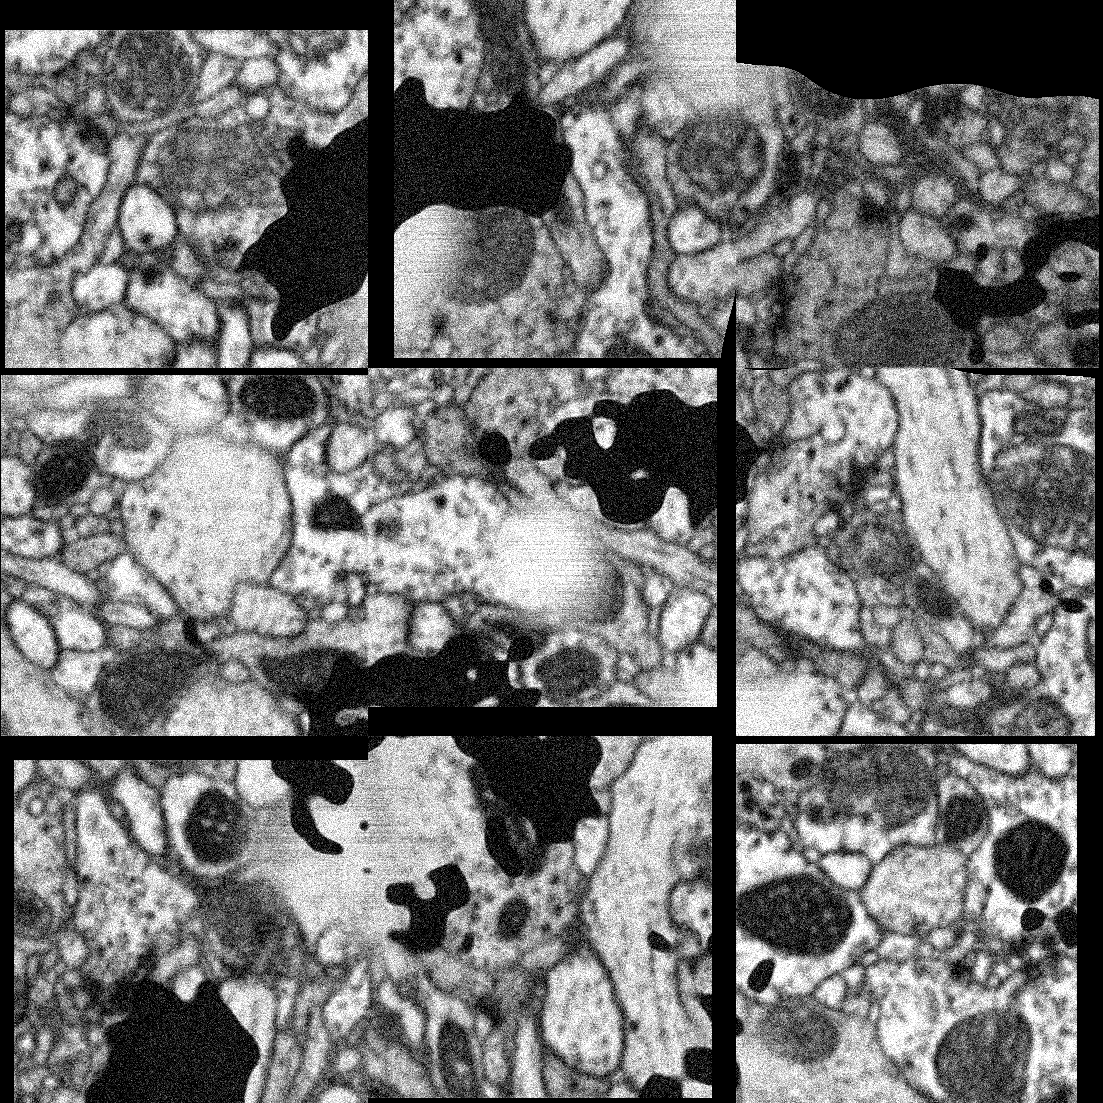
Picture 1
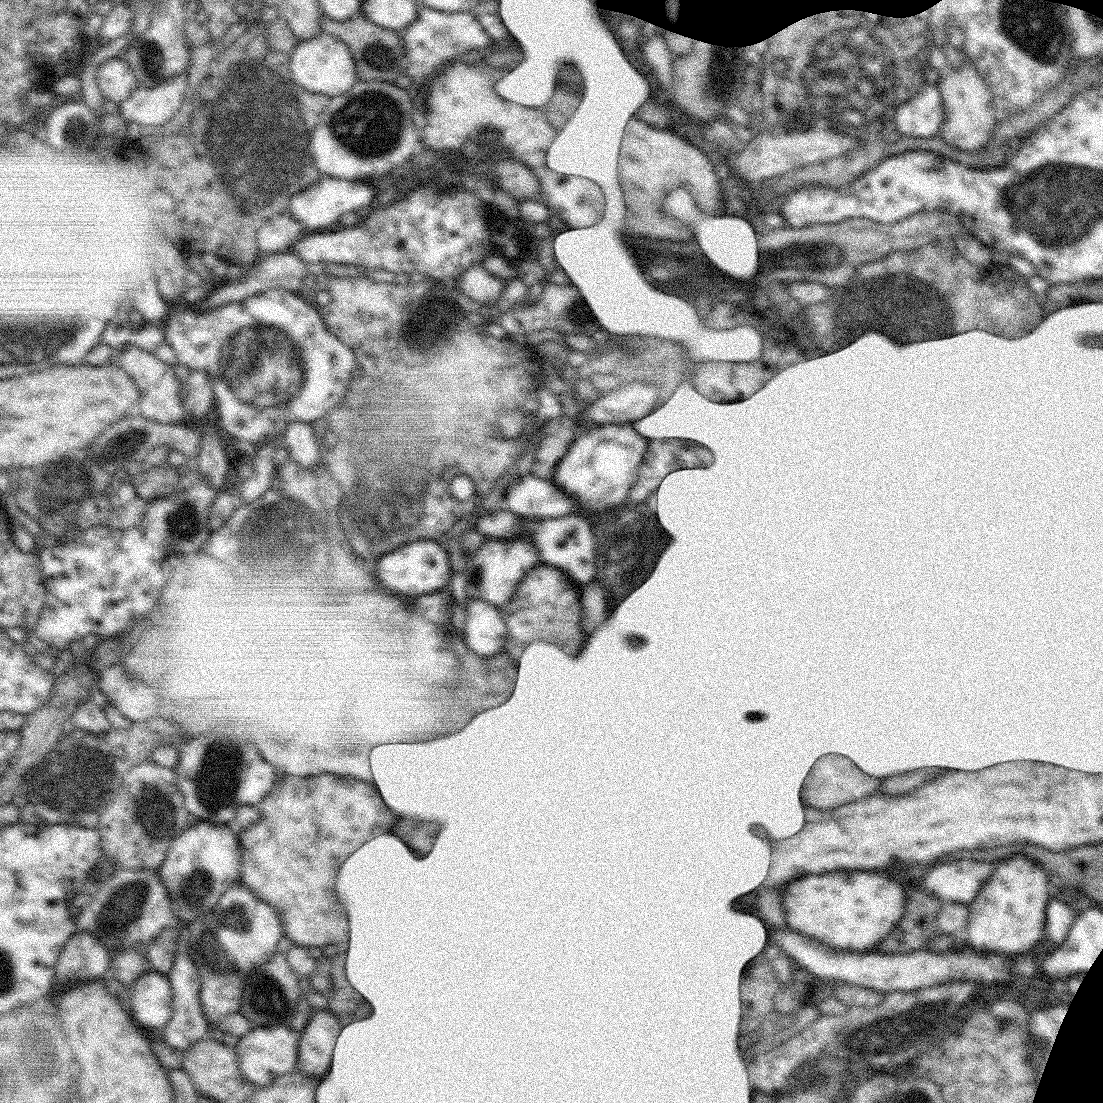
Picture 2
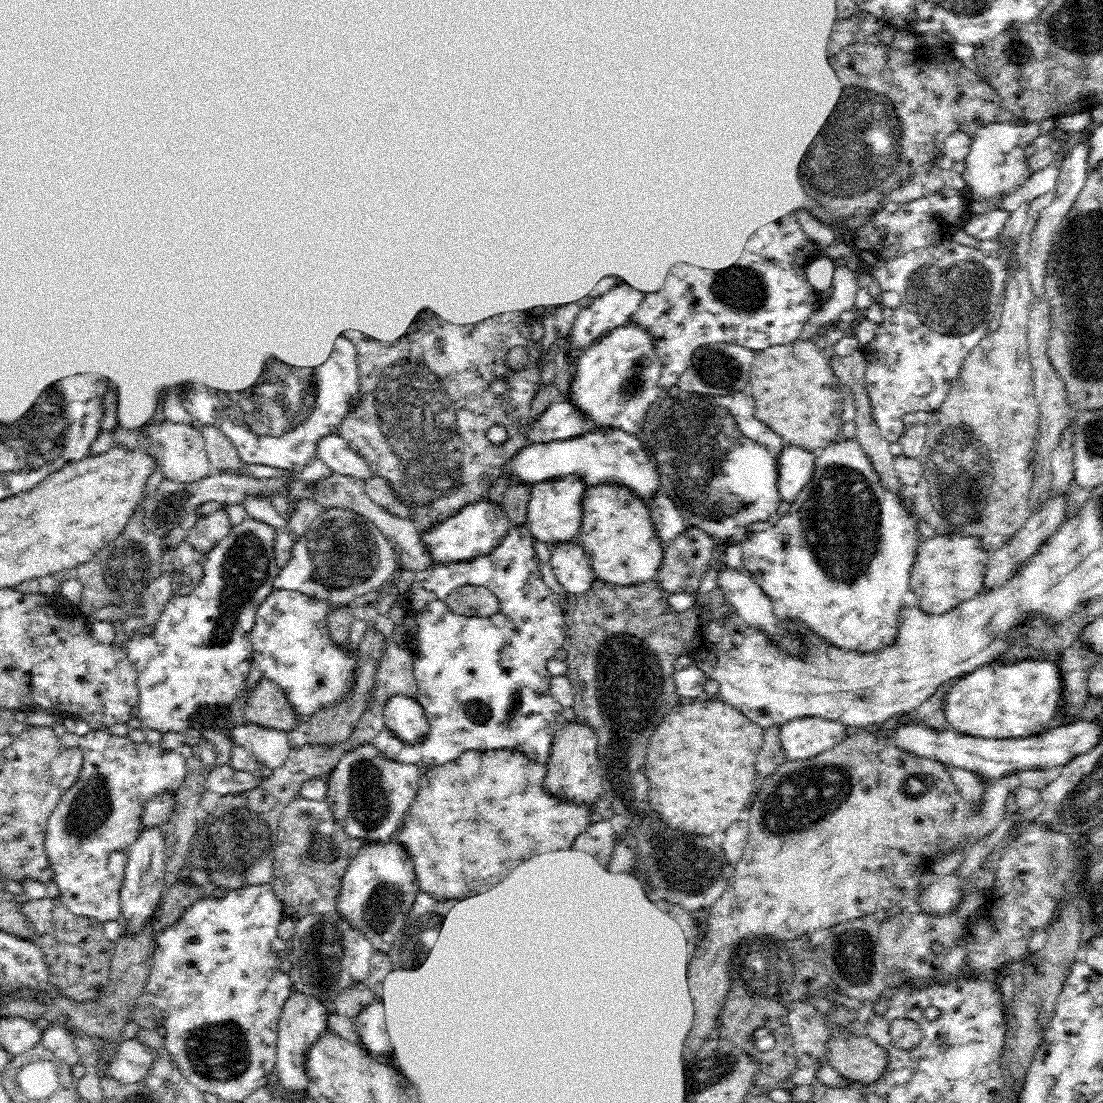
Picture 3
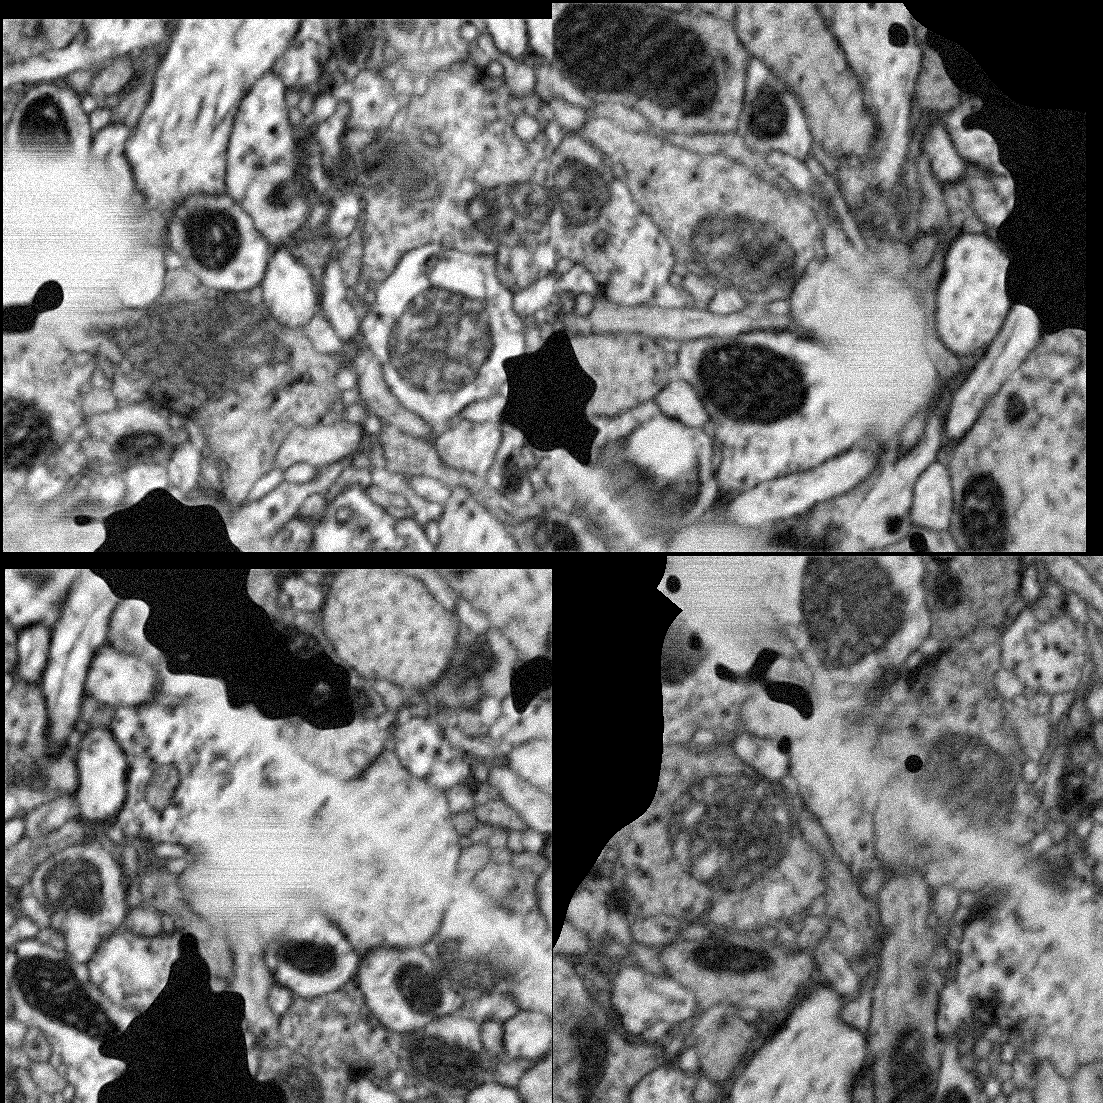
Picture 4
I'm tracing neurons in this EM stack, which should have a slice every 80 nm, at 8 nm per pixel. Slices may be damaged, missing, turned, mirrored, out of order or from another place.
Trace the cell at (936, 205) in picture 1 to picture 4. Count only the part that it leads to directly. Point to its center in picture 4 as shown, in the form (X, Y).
(145, 484)

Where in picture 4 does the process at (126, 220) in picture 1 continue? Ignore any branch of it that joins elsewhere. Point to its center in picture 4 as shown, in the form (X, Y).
(102, 765)

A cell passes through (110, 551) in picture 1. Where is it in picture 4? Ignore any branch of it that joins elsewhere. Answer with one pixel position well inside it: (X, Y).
(497, 810)

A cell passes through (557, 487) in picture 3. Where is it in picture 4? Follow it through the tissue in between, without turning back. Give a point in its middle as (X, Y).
(116, 679)

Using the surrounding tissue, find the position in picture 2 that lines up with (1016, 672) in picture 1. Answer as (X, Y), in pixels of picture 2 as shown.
(198, 382)

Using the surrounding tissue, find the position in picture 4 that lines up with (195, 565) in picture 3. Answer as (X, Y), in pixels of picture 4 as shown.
(28, 1027)

